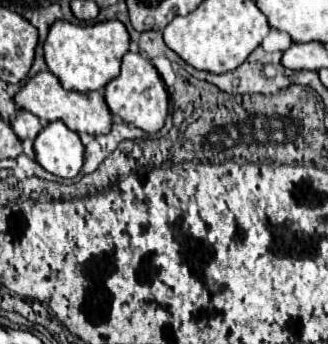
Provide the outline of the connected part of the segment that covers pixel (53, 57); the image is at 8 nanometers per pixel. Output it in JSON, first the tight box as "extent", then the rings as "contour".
{"extent":[45,20,129,92],"contour":[[[107,20],[93,26],[79,26],[71,22],[55,22],[45,40],[45,62],[49,70],[61,80],[67,90],[89,92],[101,90],[111,82],[121,68],[121,58],[129,50],[127,28],[119,20]]]}

